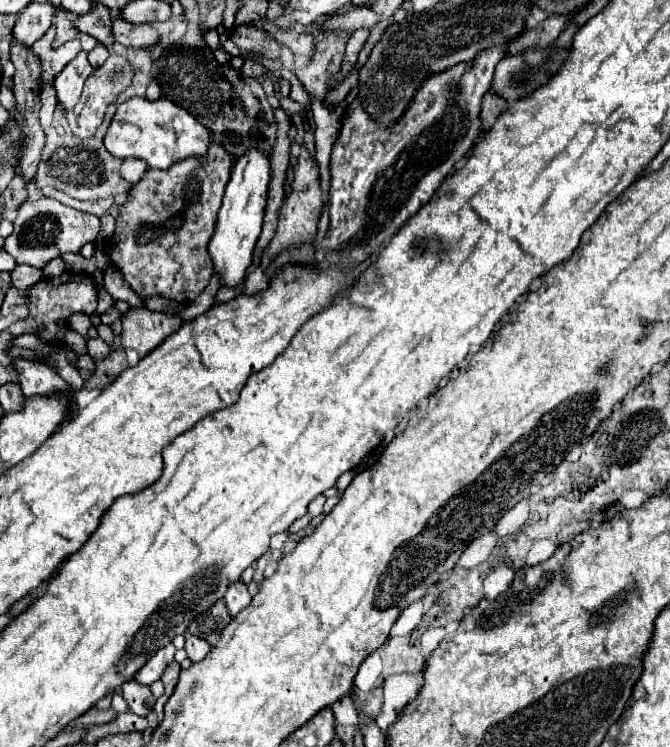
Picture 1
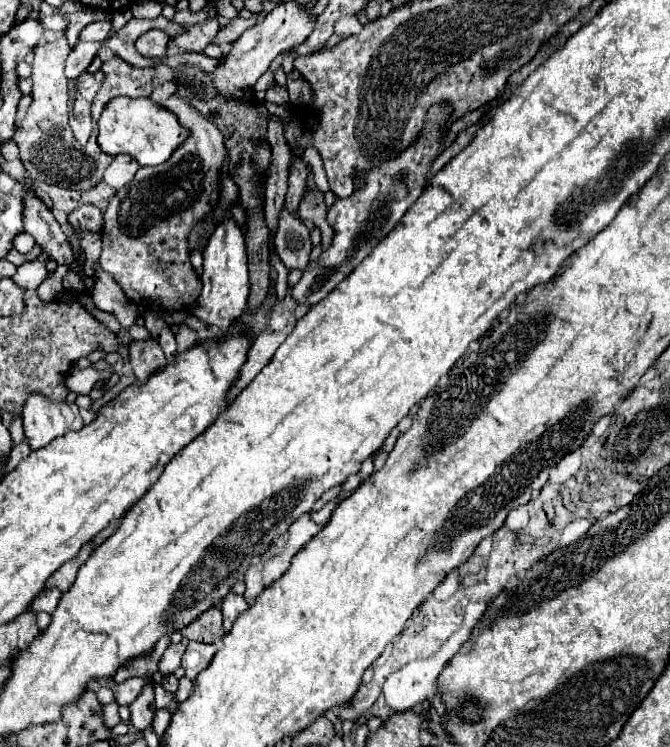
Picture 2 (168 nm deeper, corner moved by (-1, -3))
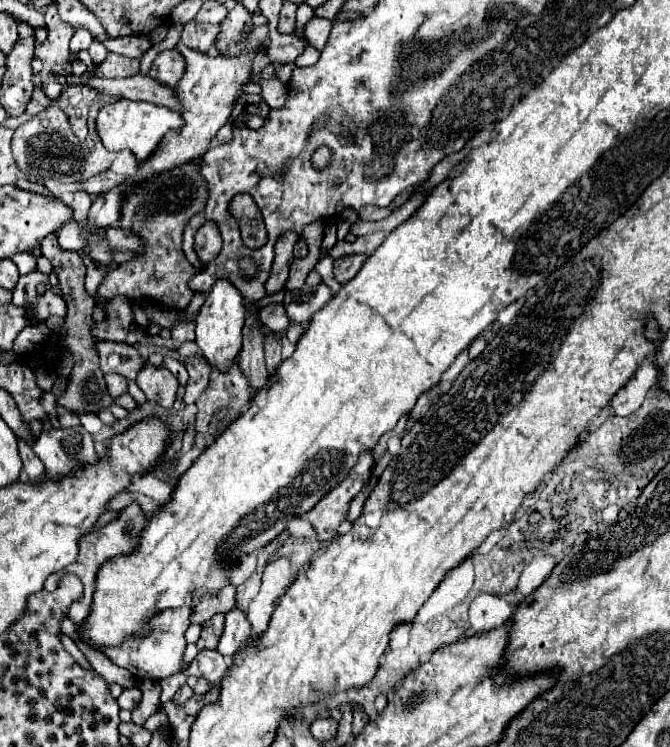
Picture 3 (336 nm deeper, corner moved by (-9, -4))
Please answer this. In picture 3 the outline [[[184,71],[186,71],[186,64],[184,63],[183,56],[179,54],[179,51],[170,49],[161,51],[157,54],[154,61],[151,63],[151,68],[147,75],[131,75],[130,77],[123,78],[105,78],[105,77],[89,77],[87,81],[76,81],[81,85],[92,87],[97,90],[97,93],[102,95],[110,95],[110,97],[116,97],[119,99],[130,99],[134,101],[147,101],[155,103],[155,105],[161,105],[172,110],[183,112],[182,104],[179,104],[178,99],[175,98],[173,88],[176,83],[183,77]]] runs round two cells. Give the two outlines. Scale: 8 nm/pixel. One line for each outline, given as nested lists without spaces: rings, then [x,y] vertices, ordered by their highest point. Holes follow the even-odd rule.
[[[170,49],[157,54],[147,75],[163,85],[175,88],[176,83],[183,77],[184,71],[186,71],[186,64],[183,56],[179,51]]]
[[[131,75],[123,78],[105,78],[105,77],[89,77],[87,81],[76,81],[81,85],[92,87],[97,93],[102,95],[110,95],[119,99],[130,99],[134,101],[147,101],[161,105],[172,110],[183,112],[182,104],[179,104],[175,98],[173,88],[163,85],[155,79],[149,78],[148,75]]]

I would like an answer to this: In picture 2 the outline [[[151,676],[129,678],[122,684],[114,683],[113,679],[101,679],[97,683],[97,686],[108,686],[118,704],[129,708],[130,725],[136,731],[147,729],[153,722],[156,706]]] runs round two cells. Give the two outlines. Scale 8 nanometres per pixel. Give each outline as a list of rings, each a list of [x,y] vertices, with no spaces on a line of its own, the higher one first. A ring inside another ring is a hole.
[[[152,675],[143,677],[133,677],[126,680],[122,684],[114,683],[113,679],[101,679],[98,681],[97,686],[108,686],[112,692],[115,694],[115,700],[120,706],[127,706],[131,702],[135,701],[135,698],[139,696],[139,693],[143,691],[143,687],[147,683],[154,685]]]
[[[147,683],[143,691],[129,704],[131,714],[130,725],[133,730],[142,731],[147,729],[153,722],[156,711],[154,702],[154,685]]]

